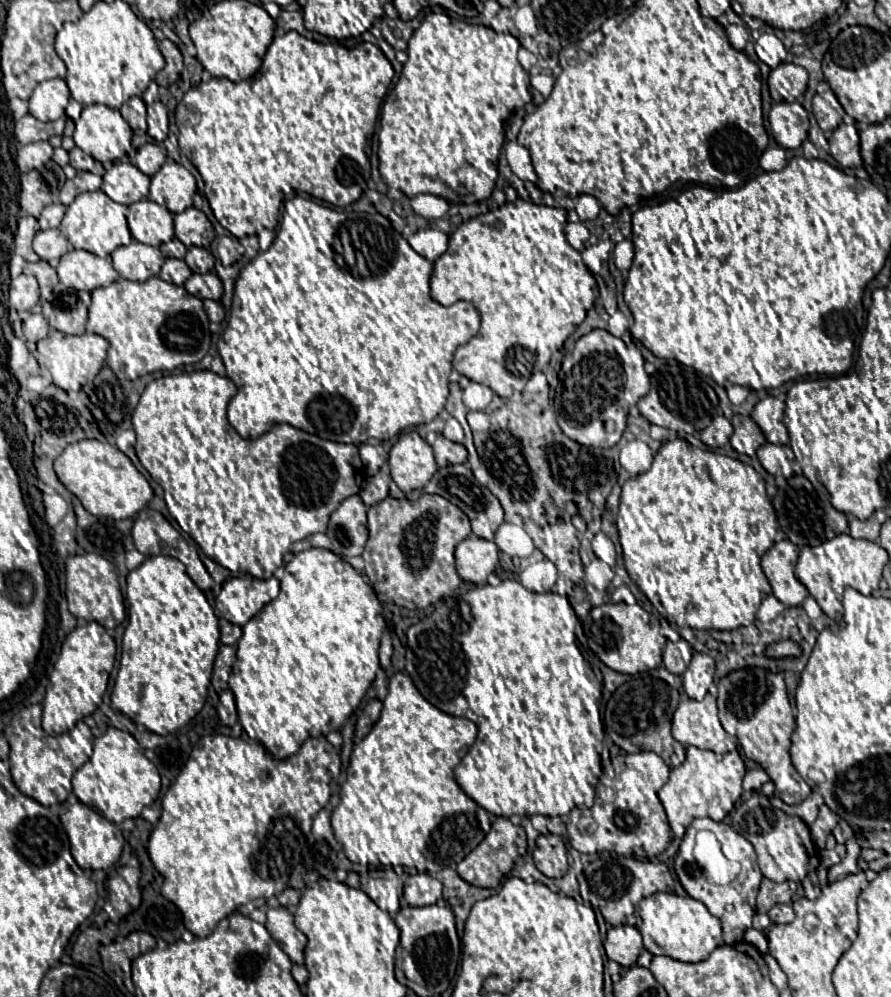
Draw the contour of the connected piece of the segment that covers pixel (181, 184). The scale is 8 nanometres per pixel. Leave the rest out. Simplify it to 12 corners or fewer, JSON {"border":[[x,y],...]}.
{"border":[[166,162],[150,184],[148,198],[172,214],[192,206],[194,176]]}

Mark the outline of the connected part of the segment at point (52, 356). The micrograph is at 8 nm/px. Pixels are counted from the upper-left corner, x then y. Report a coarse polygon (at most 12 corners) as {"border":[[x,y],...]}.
{"border":[[52,332],[38,342],[42,374],[78,392],[106,360],[98,334]]}

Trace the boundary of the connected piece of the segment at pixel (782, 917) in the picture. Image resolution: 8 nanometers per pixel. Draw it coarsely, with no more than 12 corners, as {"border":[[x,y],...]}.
{"border":[[776,904],[768,912],[774,924],[790,924],[794,910],[788,904]]}

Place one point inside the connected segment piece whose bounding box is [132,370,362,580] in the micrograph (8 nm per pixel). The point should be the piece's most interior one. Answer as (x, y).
(248, 501)

